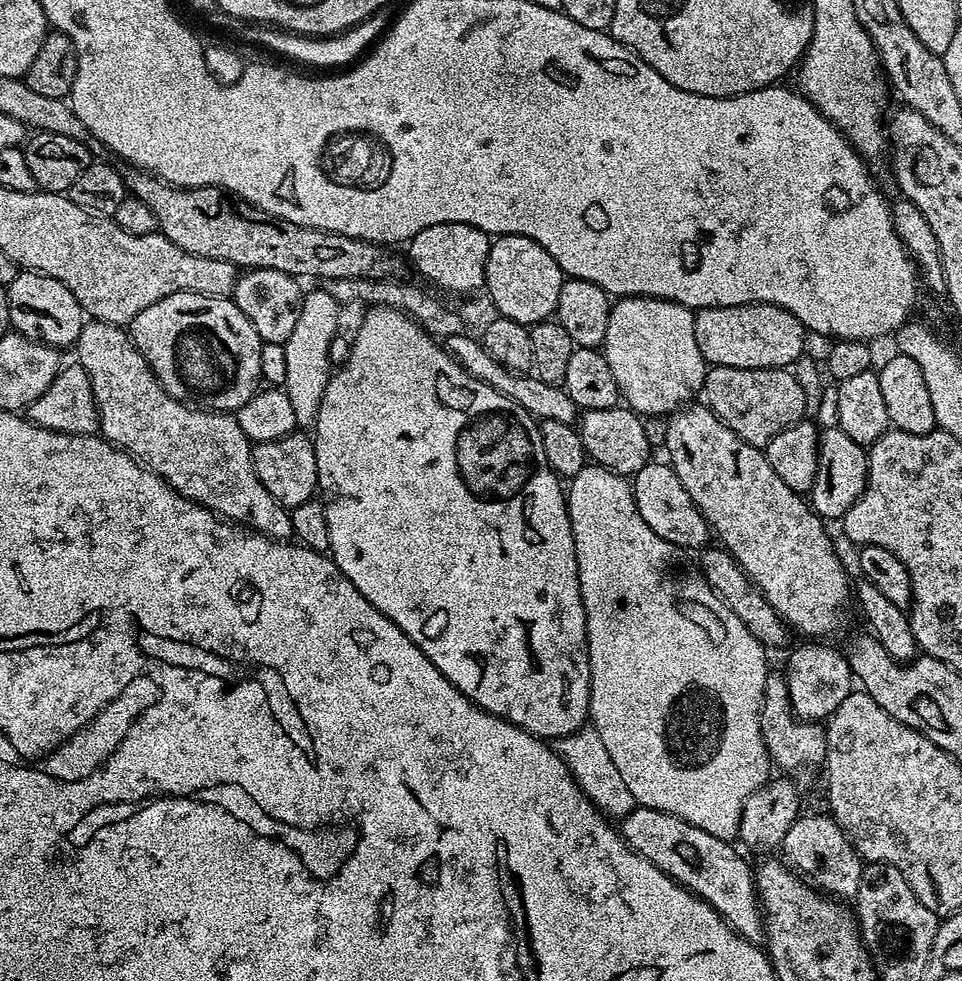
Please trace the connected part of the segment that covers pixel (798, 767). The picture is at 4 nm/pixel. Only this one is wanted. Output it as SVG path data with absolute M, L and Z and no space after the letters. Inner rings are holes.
M770 674L766 678L766 686L760 703L760 729L764 745L768 751L768 759L773 765L781 768L781 773L799 781L817 779L824 762L826 742L825 725L811 720L802 720L797 716L790 702L788 684L783 675Z

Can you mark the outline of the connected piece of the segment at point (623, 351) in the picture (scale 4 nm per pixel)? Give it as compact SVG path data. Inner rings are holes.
M626 296L617 299L609 307L602 351L611 372L614 373L614 382L618 386L623 403L644 418L664 418L683 409L693 399L691 396L695 392L697 395L703 389L704 376L709 370L709 365L705 364L702 358L702 350L698 350L698 338L694 338L693 309L653 296Z

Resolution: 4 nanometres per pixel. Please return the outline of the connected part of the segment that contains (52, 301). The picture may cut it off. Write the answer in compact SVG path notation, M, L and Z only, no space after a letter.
M20 270L17 271L14 282L10 282L6 286L6 291L8 293L8 323L11 331L39 344L49 344L51 348L57 350L71 349L75 345L78 334L82 334L84 329L86 313L78 302L78 298L74 298L71 290L62 286L62 282L58 282L58 278L50 278L41 272Z

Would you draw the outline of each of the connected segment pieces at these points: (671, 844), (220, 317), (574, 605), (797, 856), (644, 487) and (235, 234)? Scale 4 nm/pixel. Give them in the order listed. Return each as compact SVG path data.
M639 806L621 819L620 833L636 852L654 863L667 876L674 878L684 888L691 890L696 896L702 897L737 933L751 940L761 937L762 914L755 891L755 875L751 865L748 866L747 862L738 854L734 848L735 845L708 834L700 827L691 826L676 815Z
M193 292L170 294L170 298L162 298L154 302L154 306L146 306L142 314L133 318L130 335L166 394L175 400L191 402L205 410L235 414L261 387L260 371L264 368L265 349L258 330L254 330L254 326L250 326L250 318L238 310L235 299Z
M379 306L365 312L368 313L352 340L352 349L344 365L328 377L314 425L318 466L316 482L326 510L326 526L330 526L328 547L331 558L342 574L354 582L366 602L398 625L410 642L414 642L414 646L430 658L432 665L482 710L510 721L545 742L555 742L572 735L584 728L589 719L590 662L586 614L578 582L578 562L566 492L561 477L546 462L539 423L536 417L522 410L522 406L466 374L463 366L448 353L447 347L440 345L439 348L436 345L439 343L403 312Z
M812 812L809 816L800 814L790 826L782 843L783 863L797 876L833 898L855 898L864 864L848 835L844 833L844 827L830 814L821 812Z
M650 462L642 466L636 475L631 477L632 497L638 506L638 514L642 514L642 522L658 534L666 542L670 542L673 549L696 548L700 550L709 543L710 529L706 518L698 510L694 498L686 494L678 474L673 470L672 465L667 462Z
M135 166L123 173L125 189L137 196L150 210L154 210L159 235L165 236L174 246L202 258L218 258L222 262L235 264L237 269L265 268L282 270L297 278L317 276L320 280L335 282L338 280L391 280L401 275L405 261L395 256L391 247L383 244L371 244L368 240L355 240L337 232L323 232L310 226L298 226L282 218L263 212L252 204L245 204L239 198L233 198L222 188L176 188L167 184L159 176Z

